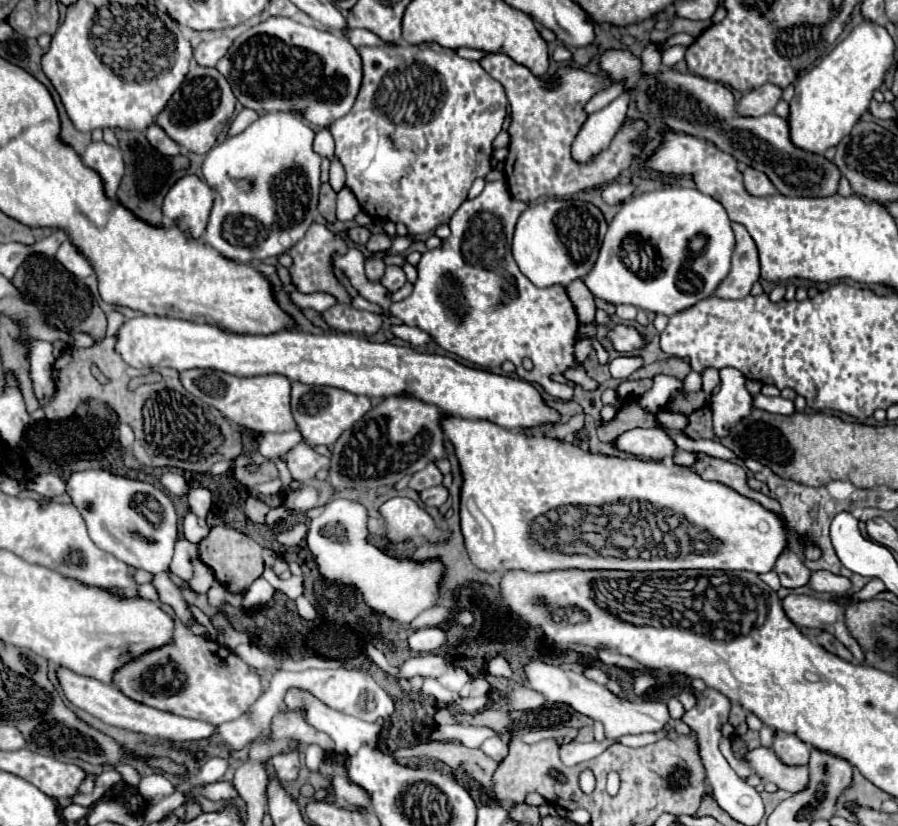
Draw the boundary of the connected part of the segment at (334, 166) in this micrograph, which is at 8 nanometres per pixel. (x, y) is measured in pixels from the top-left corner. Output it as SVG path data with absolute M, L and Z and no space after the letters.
M337 158L330 161L330 185L334 187L334 191L340 191L344 187L346 175L344 175L344 167Z

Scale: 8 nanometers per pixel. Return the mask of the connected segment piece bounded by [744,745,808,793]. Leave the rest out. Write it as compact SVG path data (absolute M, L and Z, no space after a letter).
M756 747L744 755L744 761L756 771L756 775L766 783L774 783L790 793L802 791L808 783L806 767L788 767L770 747Z

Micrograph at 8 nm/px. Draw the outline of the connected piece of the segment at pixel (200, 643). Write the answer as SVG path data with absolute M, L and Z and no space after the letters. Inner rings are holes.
M160 603L160 609L168 613L174 621L172 643L168 643L168 647L156 647L156 651L148 651L148 655L140 655L138 661L120 667L120 671L112 675L112 685L116 685L124 695L128 695L130 699L142 705L162 709L180 717L200 719L214 725L238 719L262 695L260 675L254 669L250 669L240 657L236 657L230 649L218 645L208 637L192 633L190 623L180 621L172 611L172 607ZM160 661L172 663L172 667L176 667L180 673L186 675L184 689L178 695L168 695L168 691L150 695L148 691L142 689L142 679L146 679L152 673L152 667L160 667Z

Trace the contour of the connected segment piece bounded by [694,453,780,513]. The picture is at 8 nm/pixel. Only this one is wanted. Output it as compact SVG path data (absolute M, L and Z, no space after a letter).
M696 453L696 463L694 463L694 469L696 473L702 477L702 479L708 479L708 481L720 481L732 489L736 489L740 495L746 495L750 499L756 499L758 503L762 503L766 509L770 511L776 511L780 513L780 505L778 501L758 493L758 491L752 491L748 487L747 473L744 468L736 463L730 463L730 461L722 461L722 459L714 459L710 455L704 455L704 453Z

